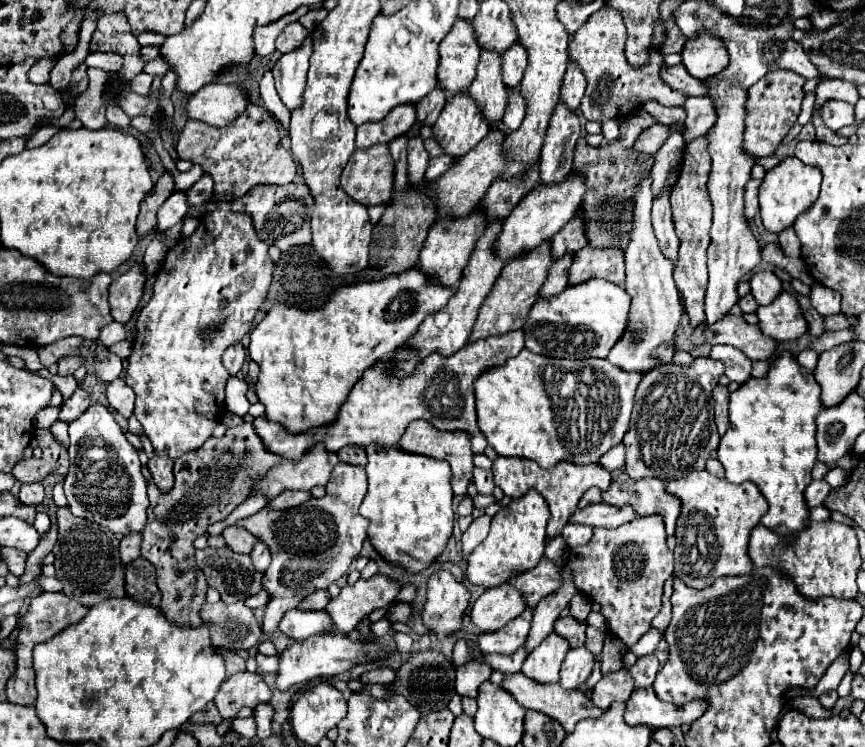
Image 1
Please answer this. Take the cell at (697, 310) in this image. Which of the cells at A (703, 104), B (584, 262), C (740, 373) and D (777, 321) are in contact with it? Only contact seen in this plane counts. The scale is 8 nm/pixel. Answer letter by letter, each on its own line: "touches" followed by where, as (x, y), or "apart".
A: touches (695, 138)
B: apart
C: apart
D: apart

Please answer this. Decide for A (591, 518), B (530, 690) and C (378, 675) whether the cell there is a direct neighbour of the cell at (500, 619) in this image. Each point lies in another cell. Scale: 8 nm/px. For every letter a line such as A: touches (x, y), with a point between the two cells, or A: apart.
A: apart
B: apart
C: apart

